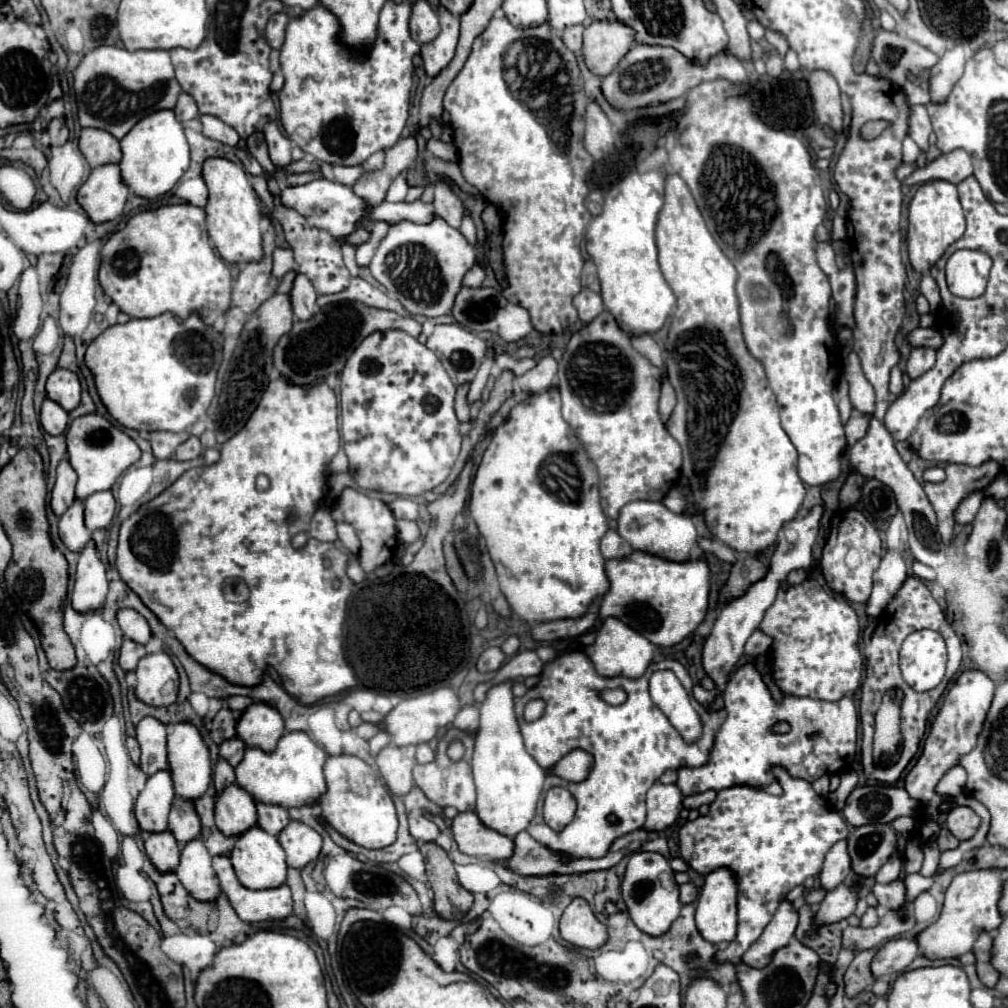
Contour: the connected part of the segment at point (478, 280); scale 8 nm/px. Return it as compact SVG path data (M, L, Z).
M474 263L474 267L464 275L464 285L470 285L470 287L478 287L482 285L484 281L484 267L480 263Z

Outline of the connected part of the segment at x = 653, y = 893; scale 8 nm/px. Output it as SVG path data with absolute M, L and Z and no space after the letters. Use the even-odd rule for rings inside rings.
M638 851L630 857L626 875L622 881L622 897L628 907L630 919L636 923L640 931L644 931L650 937L660 937L666 931L670 931L672 923L680 915L680 901L678 901L678 885L672 885L672 869L668 861L660 853L648 853ZM662 879L668 879L670 885L666 885Z

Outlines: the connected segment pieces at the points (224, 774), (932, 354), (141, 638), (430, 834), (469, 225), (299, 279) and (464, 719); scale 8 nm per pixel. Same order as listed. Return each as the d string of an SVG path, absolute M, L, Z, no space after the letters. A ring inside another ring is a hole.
M218 761L216 763L216 769L214 769L214 787L216 787L216 791L220 793L220 791L224 791L228 785L232 785L236 781L236 777L234 777L234 769L226 763L226 761Z
M914 347L912 353L910 353L910 359L908 359L908 375L910 379L916 379L920 375L924 375L926 371L930 371L934 367L934 361L936 361L936 351L930 349L930 347Z
M120 609L116 613L116 619L118 619L118 625L124 633L124 637L140 643L140 645L146 645L150 641L150 627L146 623L146 619L142 615L138 615L134 609Z
M412 811L408 815L408 823L410 823L410 835L416 839L416 841L424 841L424 843L430 843L438 837L438 827L426 819L420 811Z
M464 215L460 231L462 231L462 235L466 237L466 241L468 241L470 245L476 245L476 241L478 241L478 239L476 239L476 225L474 225L474 221L472 221L468 215Z
M296 273L292 289L290 289L290 303L294 309L294 315L298 319L310 319L316 313L316 291L310 285L310 279L302 273Z
M474 703L474 705L466 705L466 707L462 707L460 709L460 713L456 715L456 719L454 719L454 727L458 727L458 729L462 729L462 731L466 731L466 733L474 733L476 729L478 729L478 705Z

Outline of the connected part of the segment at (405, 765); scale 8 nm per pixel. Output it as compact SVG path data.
M396 745L384 747L378 753L376 763L378 763L380 775L384 777L388 789L394 795L402 797L402 795L410 793L410 789L414 787L414 781L412 781L412 767L414 765L400 747L396 747Z

